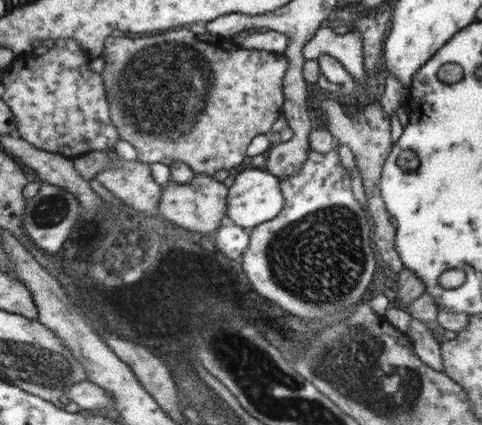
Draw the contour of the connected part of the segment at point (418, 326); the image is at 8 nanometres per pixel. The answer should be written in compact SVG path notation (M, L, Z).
M413 318L406 333L413 340L415 356L432 369L442 372L440 344L431 335L432 331L423 322Z

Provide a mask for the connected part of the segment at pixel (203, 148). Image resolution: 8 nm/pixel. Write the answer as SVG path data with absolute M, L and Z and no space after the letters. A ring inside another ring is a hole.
M187 30L145 38L107 38L101 57L103 78L107 78L107 98L111 98L111 102L115 100L111 118L115 118L115 126L119 126L118 138L134 148L136 160L147 164L161 162L167 166L179 161L194 173L211 176L217 170L235 168L243 162L249 140L257 134L265 134L281 113L283 80L289 62L279 53L243 50L237 46L230 38L194 34Z

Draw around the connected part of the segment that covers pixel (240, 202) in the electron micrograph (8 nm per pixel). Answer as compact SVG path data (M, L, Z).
M256 167L237 173L230 186L229 221L252 229L277 216L283 206L278 179Z

